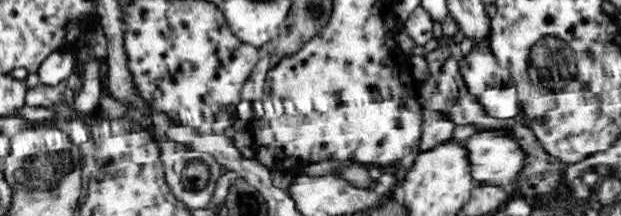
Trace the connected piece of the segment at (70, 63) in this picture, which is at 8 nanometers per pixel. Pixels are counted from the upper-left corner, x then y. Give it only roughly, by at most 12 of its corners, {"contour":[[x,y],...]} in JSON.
{"contour":[[72,51],[51,52],[37,70],[40,83],[58,87],[77,73]]}

